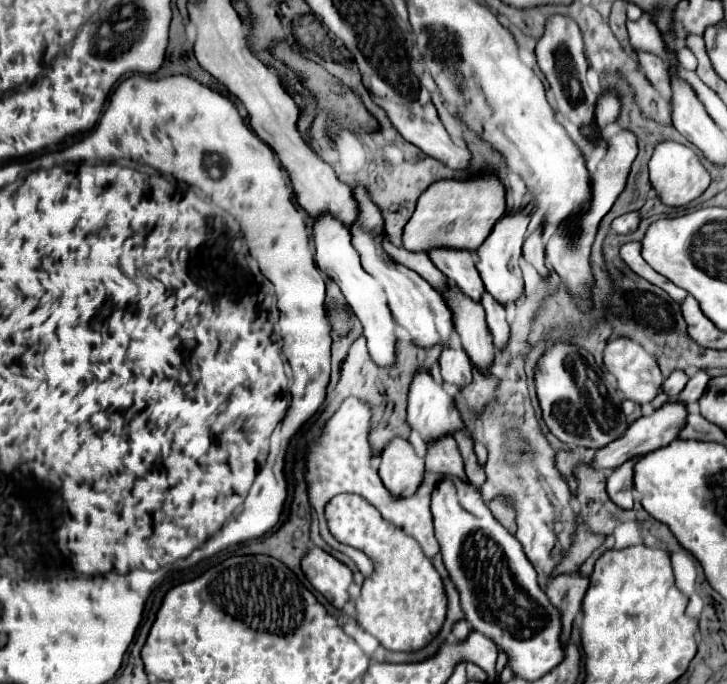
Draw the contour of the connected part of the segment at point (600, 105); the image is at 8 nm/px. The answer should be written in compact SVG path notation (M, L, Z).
M613 93L601 95L597 101L597 111L595 111L595 119L599 123L599 127L605 127L609 123L615 121L615 115L619 113L619 97Z

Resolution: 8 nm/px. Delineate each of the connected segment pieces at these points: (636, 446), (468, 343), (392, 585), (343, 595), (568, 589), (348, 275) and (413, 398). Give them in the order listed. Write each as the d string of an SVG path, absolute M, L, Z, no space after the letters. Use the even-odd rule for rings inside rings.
M675 401L665 403L665 405L663 405L661 409L657 409L653 415L649 415L649 417L639 417L639 419L625 431L625 435L623 435L621 439L615 439L615 441L611 441L609 445L605 445L603 449L599 449L599 451L595 453L595 457L591 459L589 467L593 467L593 469L603 469L603 471L611 471L611 469L623 465L625 461L629 461L629 459L633 459L633 457L637 457L637 455L645 455L645 453L651 453L651 451L655 451L655 449L665 447L667 443L671 443L673 439L677 439L677 433L679 433L679 429L683 427L685 417L687 417L685 405L679 405L679 403L675 403Z
M449 285L449 289L441 291L441 295L443 299L447 299L447 305L453 309L455 329L461 337L463 349L467 351L473 367L479 373L489 375L493 367L495 345L493 345L489 327L485 323L481 303L467 299L455 285Z
M359 495L333 497L325 507L325 515L329 531L337 541L357 547L377 561L373 575L363 581L361 597L355 601L359 625L387 649L415 651L425 647L443 625L447 597L439 573L423 555L417 541L383 521L379 511Z
M311 549L301 563L301 569L309 583L337 609L343 609L349 601L349 587L353 583L353 571L335 559L333 555L325 553L323 549Z
M557 575L555 579L551 579L551 583L545 589L549 601L561 613L561 625L563 625L561 643L563 643L563 647L567 645L569 633L571 633L571 623L573 623L577 611L581 611L581 601L583 601L583 595L587 591L587 585L589 585L587 577Z
M323 215L315 221L315 263L341 287L341 293L345 295L349 307L359 317L371 359L379 367L393 367L397 363L397 335L395 321L387 305L387 295L383 287L363 269L359 253L351 243L351 231L343 223L337 223L337 219L331 215Z
M419 371L419 375L415 375L415 379L411 383L409 405L407 405L407 423L411 429L417 429L419 437L425 443L435 443L445 435L455 435L457 431L467 431L467 427L455 407L453 395L443 385L435 383L435 379L427 371Z

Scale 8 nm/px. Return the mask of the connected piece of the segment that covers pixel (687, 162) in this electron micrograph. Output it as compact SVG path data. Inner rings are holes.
M663 141L655 147L655 153L649 163L649 177L651 177L651 185L659 193L661 201L669 207L683 207L683 205L695 201L697 197L701 197L705 193L705 189L711 183L711 177L707 173L707 169L703 167L703 163L699 161L699 157L689 147L675 143L675 141Z

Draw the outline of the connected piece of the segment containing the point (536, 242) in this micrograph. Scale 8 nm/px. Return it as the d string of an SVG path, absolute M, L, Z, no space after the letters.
M533 233L523 245L523 259L531 263L541 277L549 277L549 269L545 267L545 249L541 233Z

